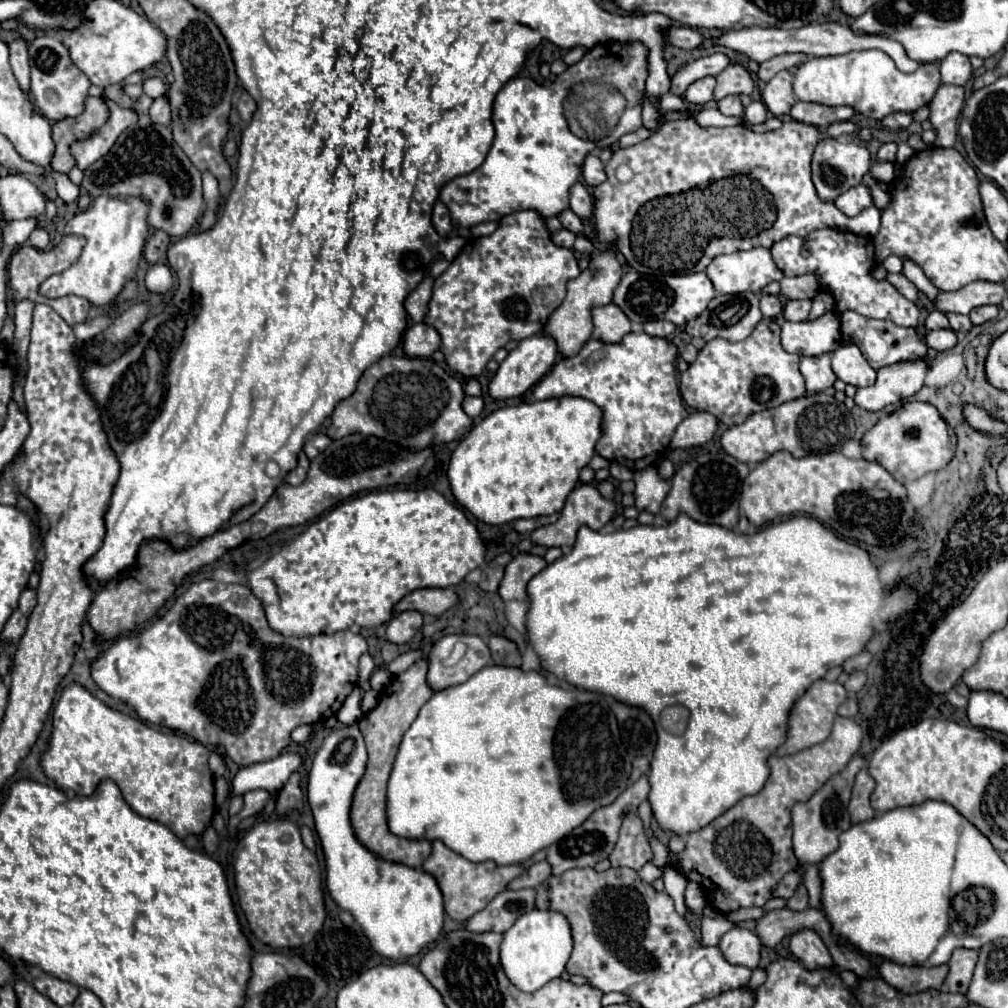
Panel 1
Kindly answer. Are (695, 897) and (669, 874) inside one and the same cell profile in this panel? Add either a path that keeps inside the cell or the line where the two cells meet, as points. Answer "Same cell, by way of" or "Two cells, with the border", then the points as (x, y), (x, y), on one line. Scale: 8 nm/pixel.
Two cells, with the border (687, 881), (685, 890), (685, 904), (691, 914)

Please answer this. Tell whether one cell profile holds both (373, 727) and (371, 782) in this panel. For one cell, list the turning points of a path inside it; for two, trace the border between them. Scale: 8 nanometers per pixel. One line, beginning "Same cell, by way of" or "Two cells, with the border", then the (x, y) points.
Same cell, by way of (370, 773)

